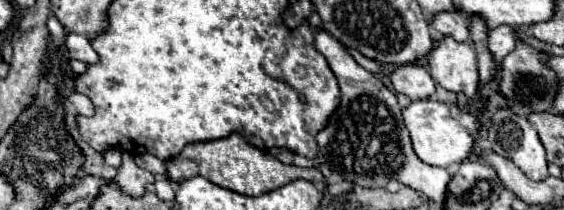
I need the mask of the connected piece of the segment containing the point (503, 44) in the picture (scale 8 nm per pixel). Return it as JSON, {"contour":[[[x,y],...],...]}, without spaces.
{"contour":[[[497,26],[489,32],[489,50],[493,50],[495,58],[507,56],[515,50],[515,34],[511,26]]]}

